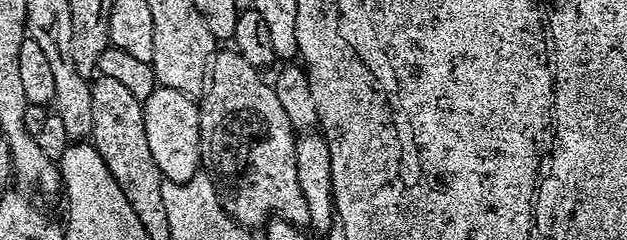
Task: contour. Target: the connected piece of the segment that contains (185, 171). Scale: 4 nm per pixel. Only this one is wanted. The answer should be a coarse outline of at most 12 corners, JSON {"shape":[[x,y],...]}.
{"shape":[[158,85],[142,104],[148,150],[167,183],[199,174],[200,117]]}

